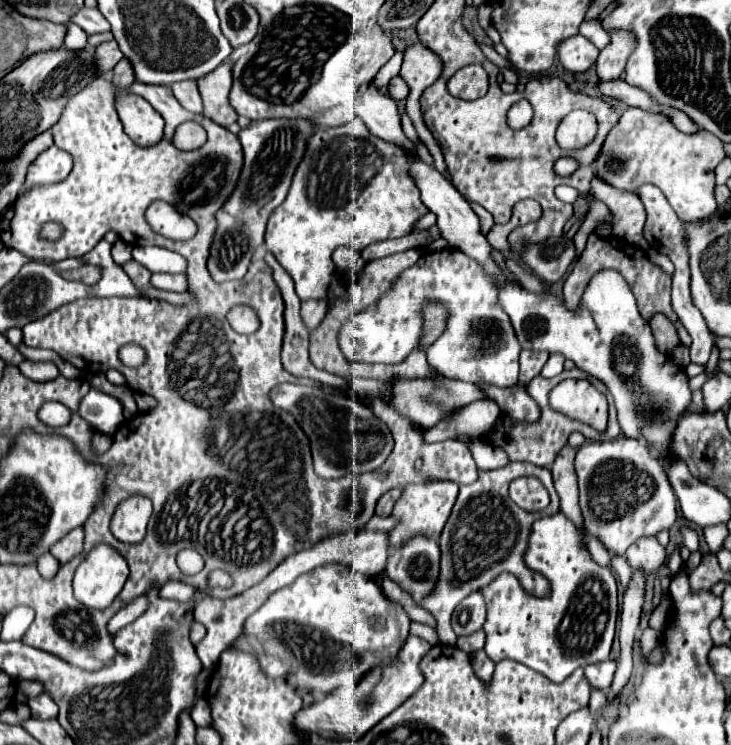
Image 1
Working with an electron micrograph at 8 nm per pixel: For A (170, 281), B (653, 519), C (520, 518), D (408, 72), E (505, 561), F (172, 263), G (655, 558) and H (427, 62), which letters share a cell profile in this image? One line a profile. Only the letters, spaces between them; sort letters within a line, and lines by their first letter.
A
B
C E
D H
F
G

